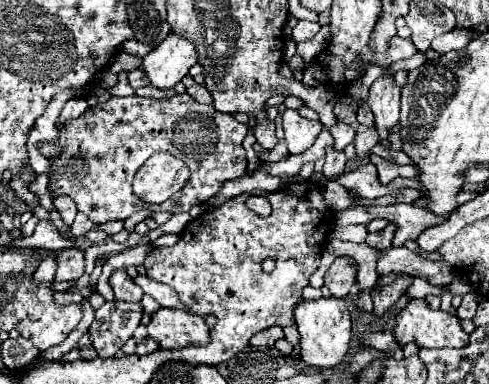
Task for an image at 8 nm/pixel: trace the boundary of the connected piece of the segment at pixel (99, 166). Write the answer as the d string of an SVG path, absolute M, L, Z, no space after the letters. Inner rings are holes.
M187 93L167 99L145 99L137 95L111 97L87 109L81 117L67 121L59 127L59 137L49 141L61 149L55 157L49 157L49 189L55 197L69 195L77 209L95 223L123 221L139 209L183 213L213 197L225 181L245 173L247 160L242 145L248 128L233 115L215 111L213 105L193 101ZM159 151L169 151L183 159L191 169L191 181L165 203L147 205L131 191L131 181L137 169Z

